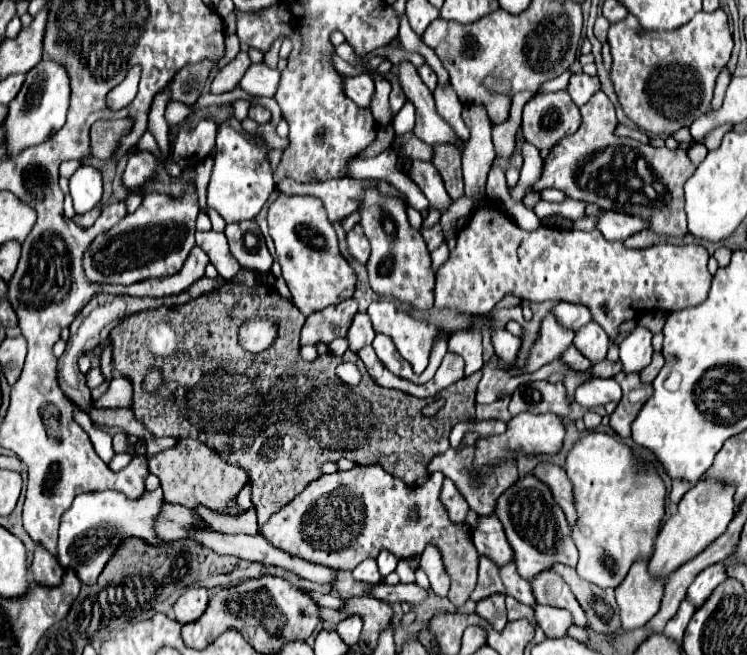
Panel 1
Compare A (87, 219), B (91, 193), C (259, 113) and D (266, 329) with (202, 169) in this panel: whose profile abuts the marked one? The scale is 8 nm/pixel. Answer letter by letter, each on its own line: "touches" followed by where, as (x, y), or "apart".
A: apart
B: apart
C: apart
D: apart

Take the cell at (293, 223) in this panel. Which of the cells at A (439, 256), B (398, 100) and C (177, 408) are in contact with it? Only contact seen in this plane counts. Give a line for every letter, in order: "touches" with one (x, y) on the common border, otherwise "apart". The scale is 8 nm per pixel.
A: apart
B: apart
C: touches (297, 308)

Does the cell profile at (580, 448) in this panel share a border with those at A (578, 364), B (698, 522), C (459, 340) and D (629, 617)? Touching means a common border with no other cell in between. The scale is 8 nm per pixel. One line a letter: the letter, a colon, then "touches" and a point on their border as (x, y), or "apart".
A: apart
B: touches (654, 540)
C: apart
D: touches (628, 570)

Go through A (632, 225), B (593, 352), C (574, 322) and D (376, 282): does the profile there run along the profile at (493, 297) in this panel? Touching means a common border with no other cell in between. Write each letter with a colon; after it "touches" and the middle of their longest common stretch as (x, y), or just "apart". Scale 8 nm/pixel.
A: touches (606, 238)
B: touches (601, 327)
C: touches (577, 304)
D: touches (433, 287)

